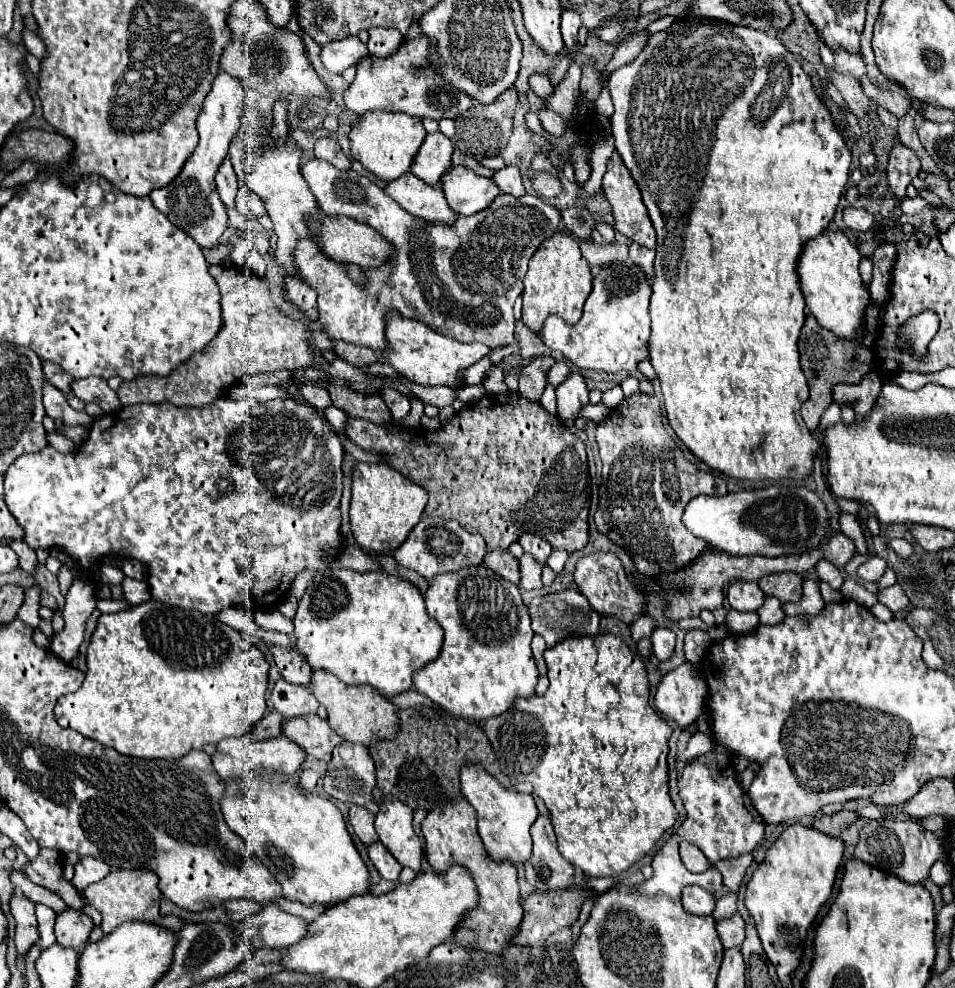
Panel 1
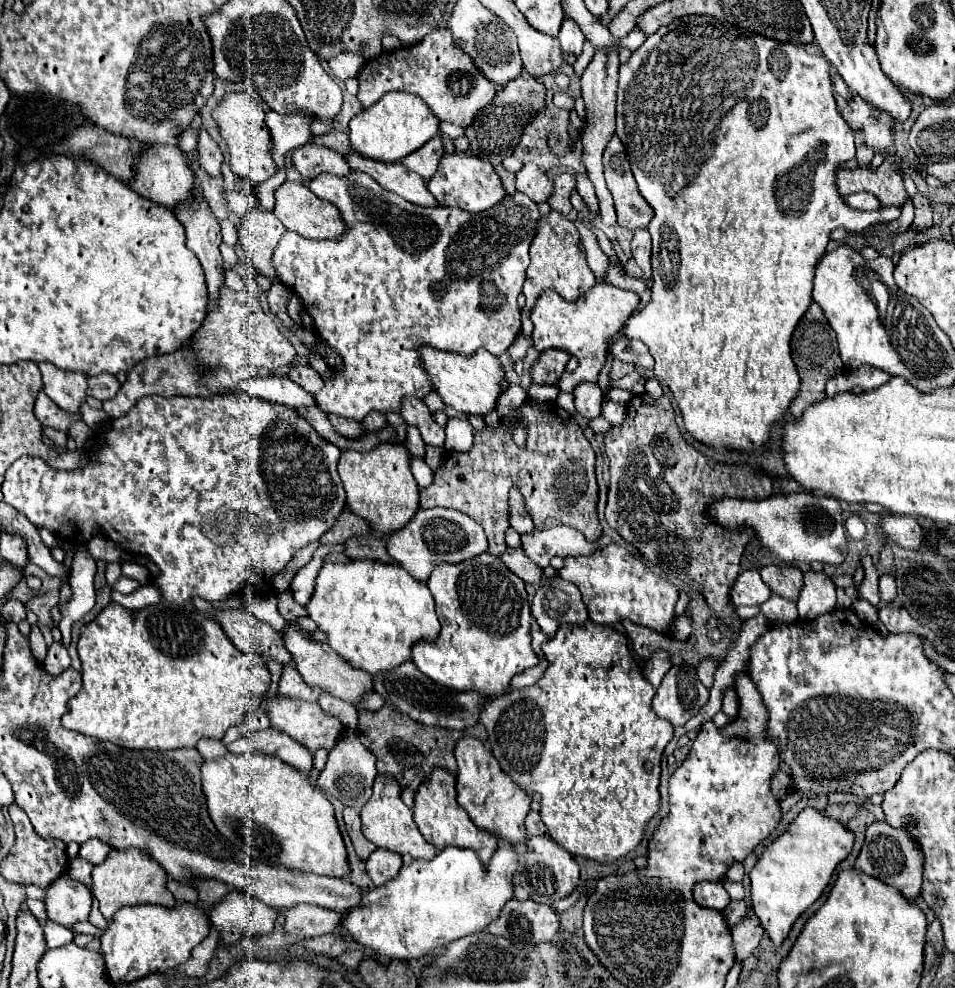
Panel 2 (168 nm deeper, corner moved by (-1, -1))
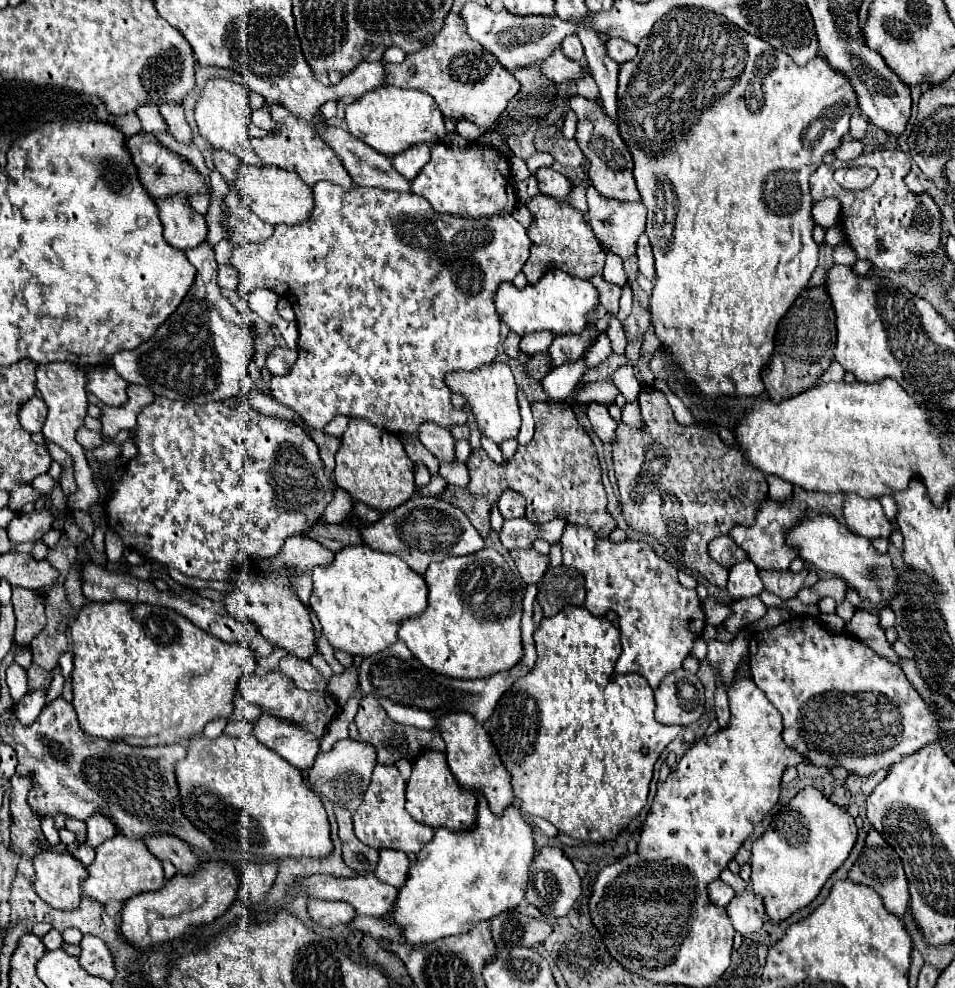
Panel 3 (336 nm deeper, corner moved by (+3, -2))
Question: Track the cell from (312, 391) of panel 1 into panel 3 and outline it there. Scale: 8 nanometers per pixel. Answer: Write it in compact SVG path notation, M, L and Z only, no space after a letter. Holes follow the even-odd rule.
M277 348L275 352L269 354L265 366L267 366L267 370L269 370L273 376L285 376L285 374L293 368L295 356L297 356L297 350Z

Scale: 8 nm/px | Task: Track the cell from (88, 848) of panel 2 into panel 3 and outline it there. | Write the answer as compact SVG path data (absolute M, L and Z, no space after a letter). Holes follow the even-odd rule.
M91 816L85 824L87 824L87 836L85 836L83 846L97 848L99 844L115 836L115 826L105 816Z

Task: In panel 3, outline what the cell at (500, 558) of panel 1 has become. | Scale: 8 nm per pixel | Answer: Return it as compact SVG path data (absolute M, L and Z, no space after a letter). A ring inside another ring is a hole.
M533 548L531 550L511 550L509 554L525 584L537 584L541 580L541 576L547 570L547 556L537 554Z

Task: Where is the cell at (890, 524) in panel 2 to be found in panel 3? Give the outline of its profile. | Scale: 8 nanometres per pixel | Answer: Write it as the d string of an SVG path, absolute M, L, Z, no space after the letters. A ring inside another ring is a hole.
M845 494L845 520L851 532L865 536L867 540L889 538L893 532L891 522L887 520L879 500L861 498L855 494Z

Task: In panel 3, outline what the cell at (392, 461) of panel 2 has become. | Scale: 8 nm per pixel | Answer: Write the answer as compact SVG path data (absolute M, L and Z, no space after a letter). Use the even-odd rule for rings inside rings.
M351 418L345 434L341 436L341 448L335 456L335 484L345 490L355 502L363 502L377 512L395 510L399 504L407 502L415 492L413 478L413 460L407 456L401 440L383 432L383 428L375 428L367 420Z

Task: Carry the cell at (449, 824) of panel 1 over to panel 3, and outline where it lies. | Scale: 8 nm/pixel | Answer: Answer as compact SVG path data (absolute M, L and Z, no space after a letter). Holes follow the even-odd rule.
M431 750L423 752L423 756L415 760L413 774L407 782L407 812L413 816L413 820L427 824L431 828L467 832L475 828L475 808L477 808L475 794L471 794L469 790L461 790L461 786L453 780L445 754Z

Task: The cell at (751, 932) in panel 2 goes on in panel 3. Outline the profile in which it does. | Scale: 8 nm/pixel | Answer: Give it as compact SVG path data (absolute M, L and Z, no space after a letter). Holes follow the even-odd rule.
M745 890L741 896L735 896L729 906L727 906L729 920L733 928L741 936L751 936L761 930L765 922L765 910L763 910L763 900L753 894L753 890Z

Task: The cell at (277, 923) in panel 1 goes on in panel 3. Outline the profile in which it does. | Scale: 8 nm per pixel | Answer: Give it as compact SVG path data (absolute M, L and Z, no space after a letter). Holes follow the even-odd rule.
M311 900L307 904L309 916L323 928L331 928L337 924L349 924L355 918L355 910L347 902L321 902Z

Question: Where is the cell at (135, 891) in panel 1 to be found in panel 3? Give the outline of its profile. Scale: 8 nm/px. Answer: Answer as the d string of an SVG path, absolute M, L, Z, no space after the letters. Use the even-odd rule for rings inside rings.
M121 834L113 836L105 844L101 844L97 850L95 862L87 866L87 880L83 882L83 894L97 900L99 904L109 904L113 900L125 902L131 896L143 894L143 892L157 892L163 888L163 866L151 852L147 852L147 846L141 840L129 840Z

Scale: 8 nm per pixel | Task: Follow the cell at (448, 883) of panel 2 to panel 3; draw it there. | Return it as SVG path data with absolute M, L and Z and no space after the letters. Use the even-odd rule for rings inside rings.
M479 794L477 798L479 798L479 804L477 804L475 832L449 832L445 828L437 828L433 840L425 844L423 850L417 854L417 858L411 862L409 876L405 884L399 888L393 910L385 916L387 920L397 924L407 944L421 946L451 934L469 932L475 924L485 922L507 908L515 908L523 900L527 878L529 878L529 864L535 854L531 826L521 816L517 806L509 806L503 812L503 816L497 818L491 814L483 796Z

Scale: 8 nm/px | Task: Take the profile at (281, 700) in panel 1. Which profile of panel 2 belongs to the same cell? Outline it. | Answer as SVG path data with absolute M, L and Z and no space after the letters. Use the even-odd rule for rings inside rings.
M285 665L283 675L279 679L279 693L287 695L287 697L303 699L303 701L317 701L321 689L307 685L303 681L303 677L299 675L299 671L295 671L293 665Z

